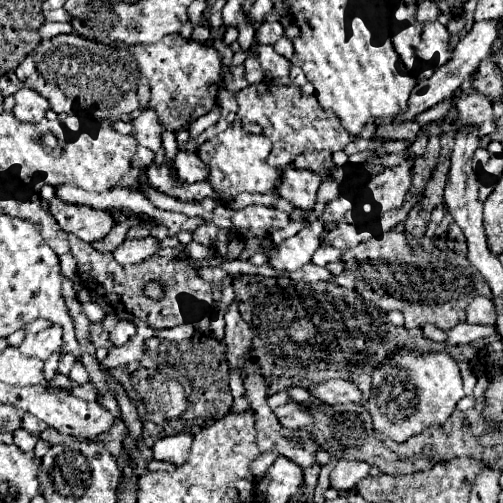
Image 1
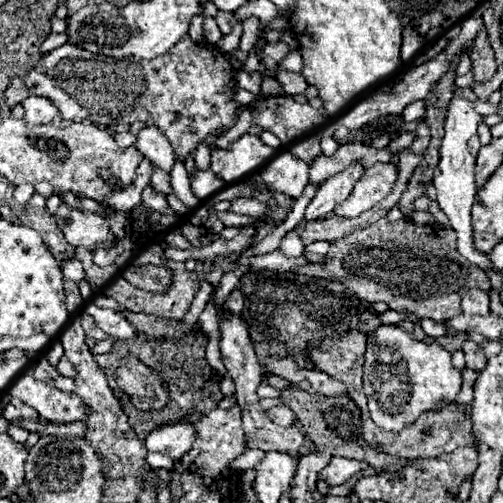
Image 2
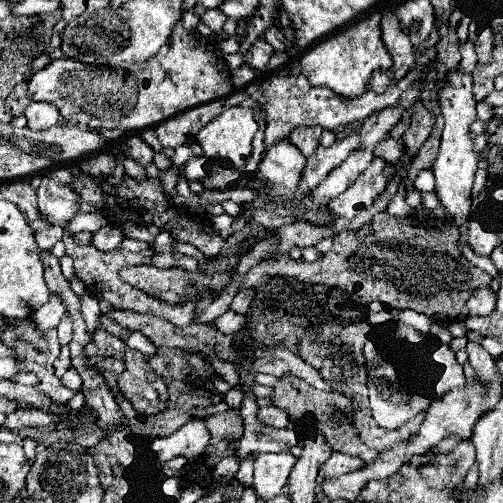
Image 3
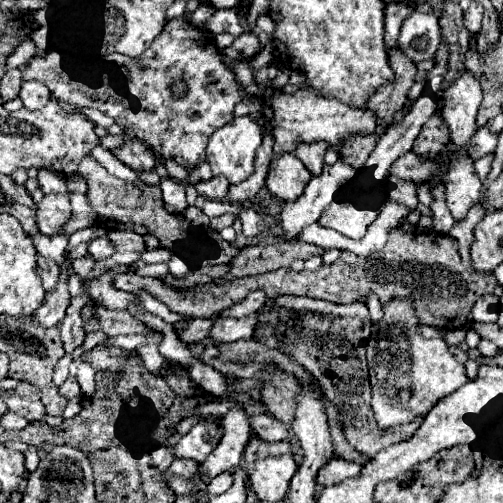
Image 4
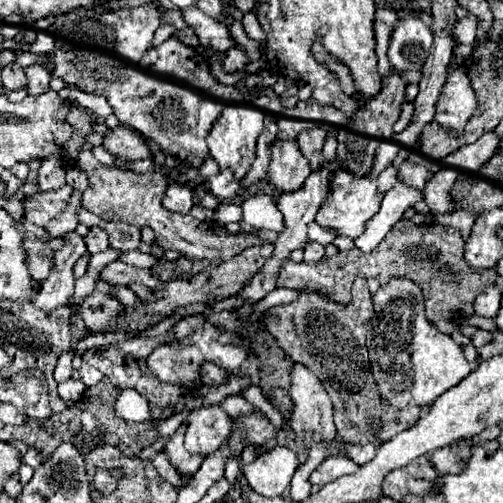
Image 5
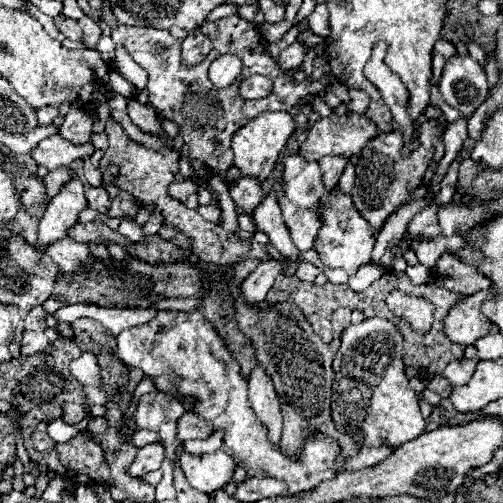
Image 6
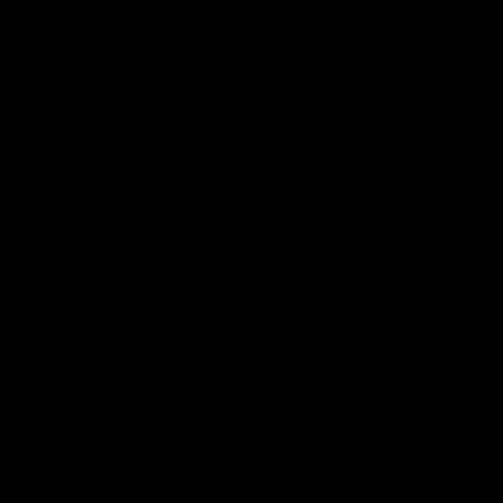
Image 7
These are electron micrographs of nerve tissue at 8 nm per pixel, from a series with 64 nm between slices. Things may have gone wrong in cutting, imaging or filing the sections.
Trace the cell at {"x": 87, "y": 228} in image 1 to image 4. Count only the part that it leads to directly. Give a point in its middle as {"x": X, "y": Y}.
{"x": 52, "y": 212}

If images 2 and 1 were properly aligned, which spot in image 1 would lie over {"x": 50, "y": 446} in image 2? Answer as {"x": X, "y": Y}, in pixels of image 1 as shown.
{"x": 59, "y": 456}

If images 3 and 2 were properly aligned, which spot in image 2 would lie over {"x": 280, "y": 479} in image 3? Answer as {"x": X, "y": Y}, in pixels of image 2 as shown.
{"x": 279, "y": 481}

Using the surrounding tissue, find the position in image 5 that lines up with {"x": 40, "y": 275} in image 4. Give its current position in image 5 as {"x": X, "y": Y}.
{"x": 42, "y": 269}

